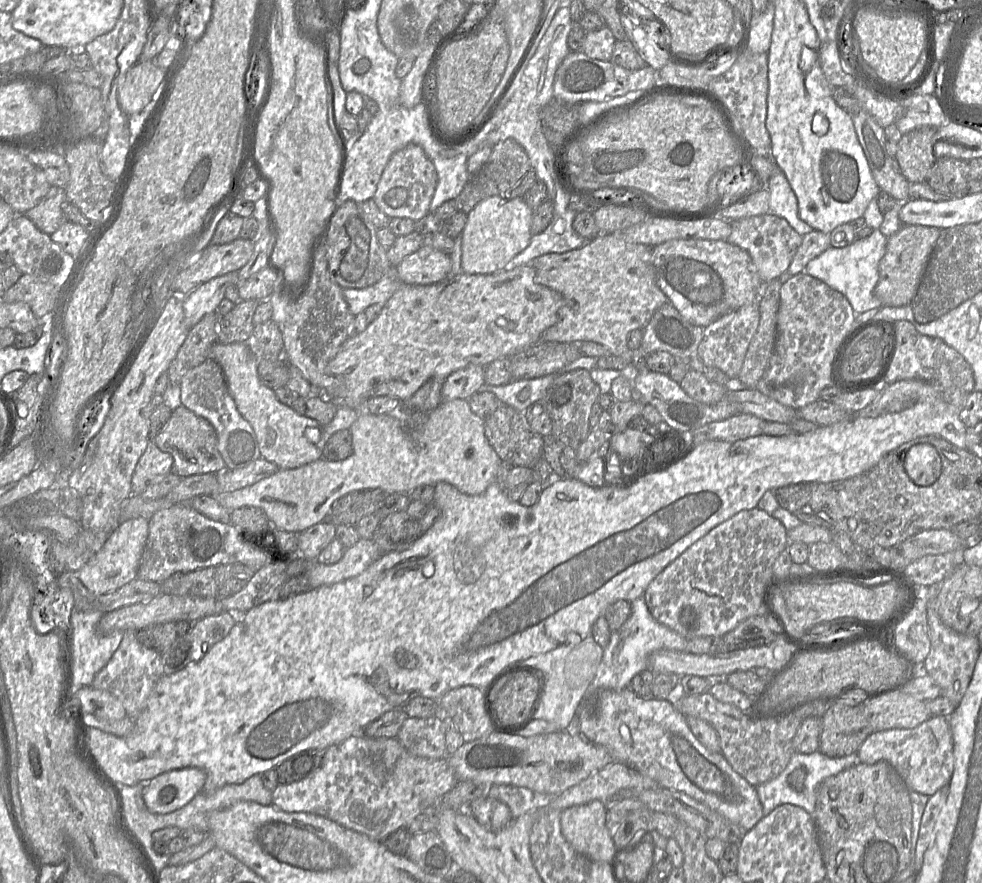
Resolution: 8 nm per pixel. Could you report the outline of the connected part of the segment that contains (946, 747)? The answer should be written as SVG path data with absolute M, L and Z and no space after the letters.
M931 716L919 726L911 729L890 729L873 732L862 743L857 755L860 763L868 765L876 762L888 763L899 774L910 791L916 791L930 797L941 787L949 785L954 769L952 732L948 717Z

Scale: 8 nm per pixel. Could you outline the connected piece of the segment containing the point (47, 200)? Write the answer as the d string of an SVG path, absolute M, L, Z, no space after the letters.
M51 186L47 195L24 215L42 232L52 235L66 221L63 203L67 201L63 187Z

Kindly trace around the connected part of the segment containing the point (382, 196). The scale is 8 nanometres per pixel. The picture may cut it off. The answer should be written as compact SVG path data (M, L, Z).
M408 144L390 157L377 185L374 201L390 218L409 218L418 221L429 213L429 207L438 183L432 161L416 144Z

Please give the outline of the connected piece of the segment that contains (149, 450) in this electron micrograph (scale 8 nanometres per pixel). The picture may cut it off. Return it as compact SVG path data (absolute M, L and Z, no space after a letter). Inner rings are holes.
M149 439L145 452L140 457L133 476L132 494L141 495L156 477L163 477L172 470L173 456L162 451L154 439Z

